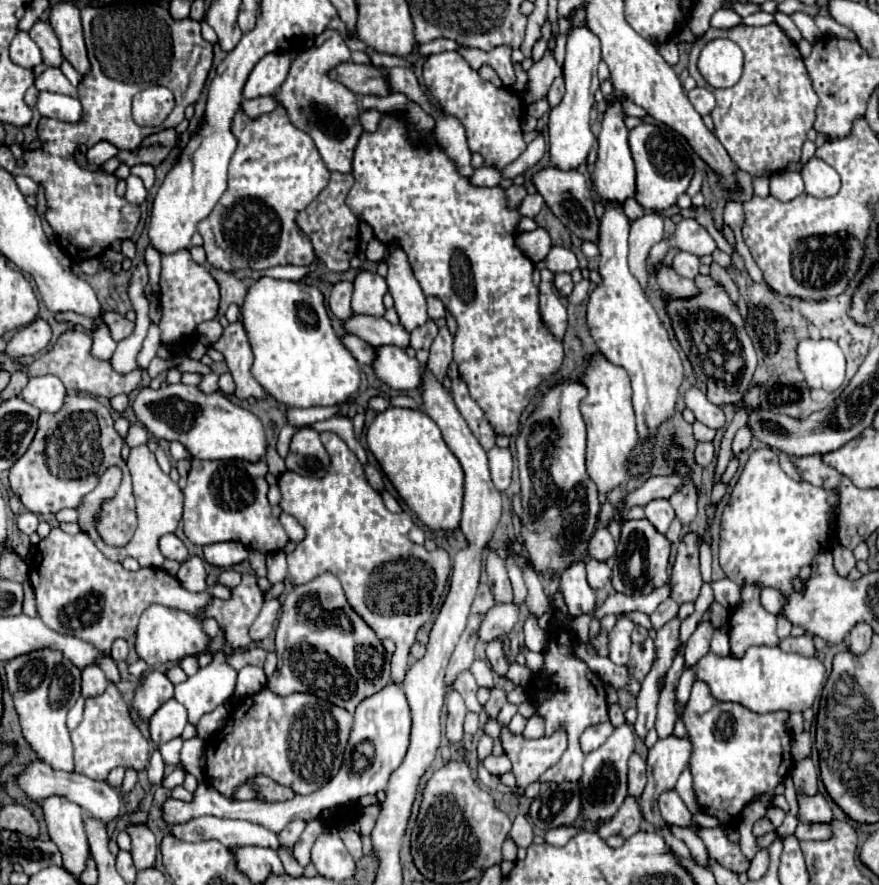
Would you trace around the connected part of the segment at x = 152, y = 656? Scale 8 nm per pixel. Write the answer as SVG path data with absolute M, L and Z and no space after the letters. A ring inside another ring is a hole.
M150 605L140 617L140 625L136 633L136 653L150 667L178 663L184 655L200 655L206 645L208 645L208 637L202 633L200 621L188 617L188 613L184 611L176 611L164 605Z

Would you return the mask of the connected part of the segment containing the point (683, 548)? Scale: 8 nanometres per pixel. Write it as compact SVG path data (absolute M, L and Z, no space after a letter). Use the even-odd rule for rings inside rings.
M688 531L684 539L678 545L676 555L676 567L672 567L670 573L670 597L676 603L696 601L702 587L702 575L700 575L700 563L698 563L698 547L700 547L700 535L694 531Z

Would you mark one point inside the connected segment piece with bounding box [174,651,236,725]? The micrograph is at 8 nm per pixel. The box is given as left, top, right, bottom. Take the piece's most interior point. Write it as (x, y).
(213, 685)

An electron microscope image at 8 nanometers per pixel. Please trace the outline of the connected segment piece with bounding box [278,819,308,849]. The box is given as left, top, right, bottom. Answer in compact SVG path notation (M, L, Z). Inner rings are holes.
M300 819L300 821L292 821L292 823L290 823L290 825L288 825L280 835L278 835L280 843L292 849L292 847L294 847L294 841L302 835L302 831L304 831L304 827L306 827L306 825L308 825L308 823L306 823L306 821L302 821L302 819Z

